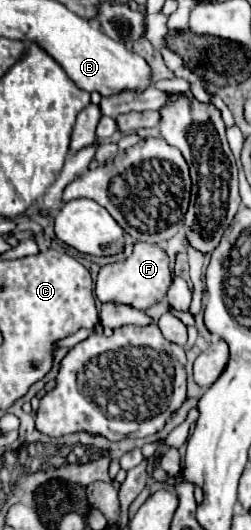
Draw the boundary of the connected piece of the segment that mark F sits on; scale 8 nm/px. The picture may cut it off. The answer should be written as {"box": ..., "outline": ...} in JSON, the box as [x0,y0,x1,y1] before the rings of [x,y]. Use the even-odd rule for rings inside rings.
{"box":[97,241,171,311],"outline":[[[137,241],[133,245],[133,253],[125,261],[115,261],[103,265],[97,275],[97,299],[101,303],[115,303],[115,305],[129,305],[137,311],[147,311],[151,305],[159,303],[167,287],[171,285],[171,267],[169,255],[159,245]]]}

